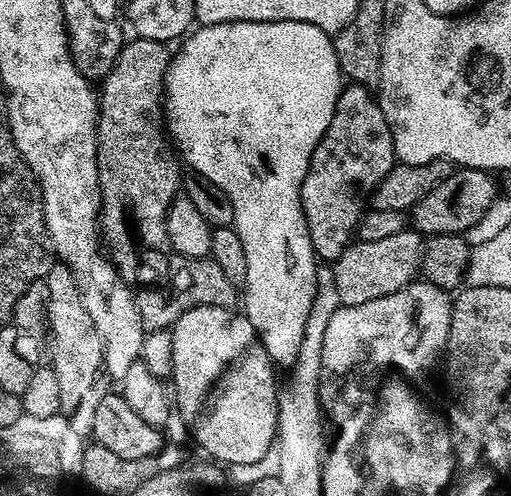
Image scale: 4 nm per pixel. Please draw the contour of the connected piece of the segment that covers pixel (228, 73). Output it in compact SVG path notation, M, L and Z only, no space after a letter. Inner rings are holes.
M299 20L220 22L210 26L198 25L177 48L178 50L175 50L169 59L168 68L165 69L164 129L177 151L180 161L192 173L207 176L207 180L213 181L218 188L223 188L223 192L227 192L227 200L231 200L233 209L232 227L236 230L239 240L243 240L243 253L247 256L247 280L243 287L243 306L245 302L243 313L251 320L257 333L257 339L261 341L263 348L267 348L270 360L278 367L292 367L293 362L299 356L299 344L303 344L303 328L307 328L307 316L311 312L311 304L315 300L315 284L317 283L317 267L319 265L319 259L313 253L307 220L303 216L301 207L303 176L307 176L311 156L315 152L319 140L323 140L323 132L327 132L327 124L331 124L331 116L335 116L335 108L338 100L341 99L343 89L343 75L339 68L339 60L335 56L333 38L323 28Z

